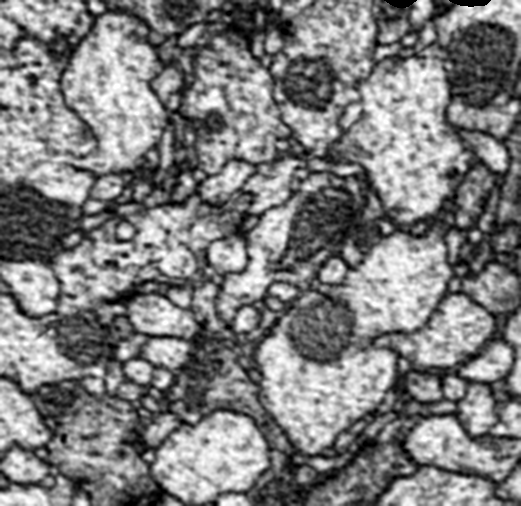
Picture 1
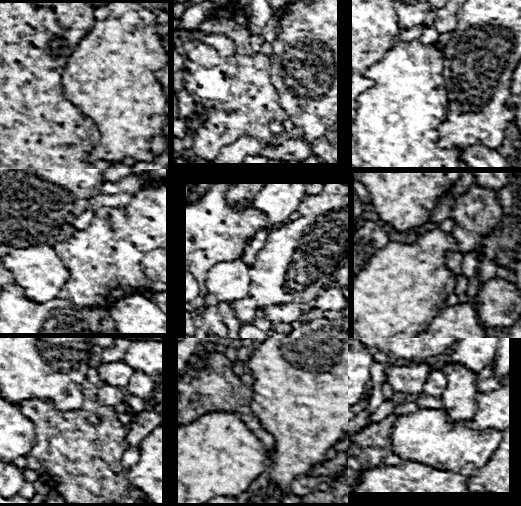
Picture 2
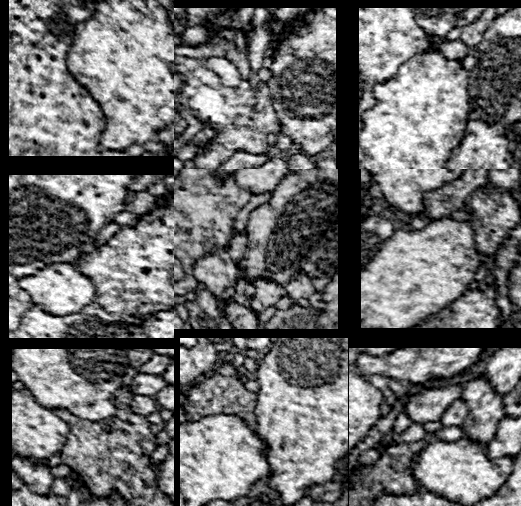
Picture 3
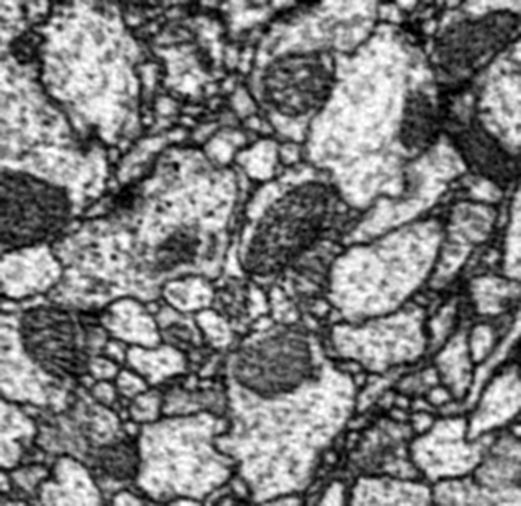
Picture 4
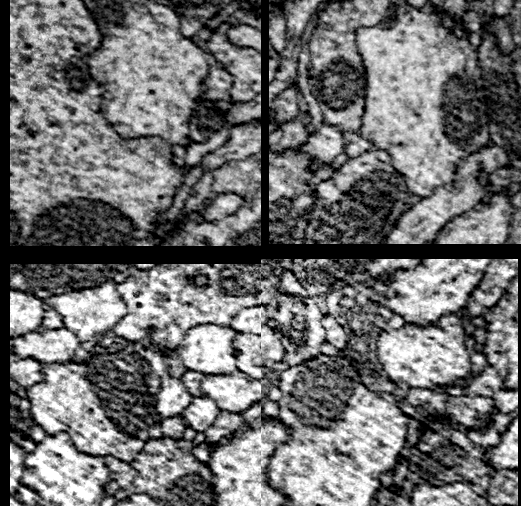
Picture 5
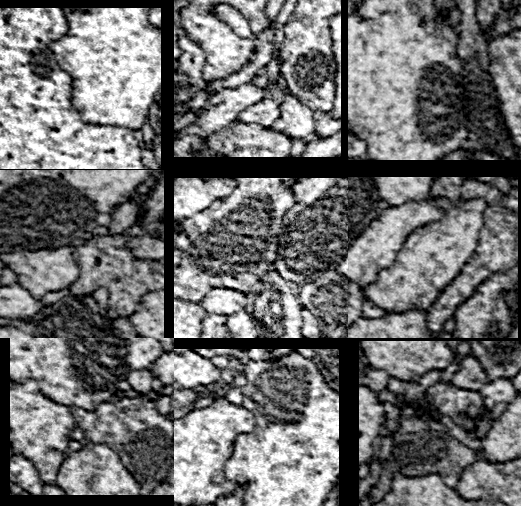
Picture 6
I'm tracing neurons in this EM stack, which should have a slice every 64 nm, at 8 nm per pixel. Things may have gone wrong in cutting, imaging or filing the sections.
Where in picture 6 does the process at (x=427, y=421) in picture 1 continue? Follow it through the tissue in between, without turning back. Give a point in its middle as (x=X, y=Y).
(x=512, y=434)

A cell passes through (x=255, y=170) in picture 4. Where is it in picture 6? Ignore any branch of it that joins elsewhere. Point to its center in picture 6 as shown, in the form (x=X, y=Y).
(x=298, y=122)

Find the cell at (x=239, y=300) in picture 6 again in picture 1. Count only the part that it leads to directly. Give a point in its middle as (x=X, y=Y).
(x=229, y=255)

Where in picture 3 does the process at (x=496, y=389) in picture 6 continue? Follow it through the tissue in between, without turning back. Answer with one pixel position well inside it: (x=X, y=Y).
(x=456, y=415)

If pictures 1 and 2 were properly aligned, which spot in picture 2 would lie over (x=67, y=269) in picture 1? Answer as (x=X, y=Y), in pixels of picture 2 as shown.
(x=69, y=255)

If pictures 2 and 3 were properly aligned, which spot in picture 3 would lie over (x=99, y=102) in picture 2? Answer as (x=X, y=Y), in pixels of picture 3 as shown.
(x=106, y=86)

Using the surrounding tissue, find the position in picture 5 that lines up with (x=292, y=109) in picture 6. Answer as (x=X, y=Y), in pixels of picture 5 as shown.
(x=322, y=125)

